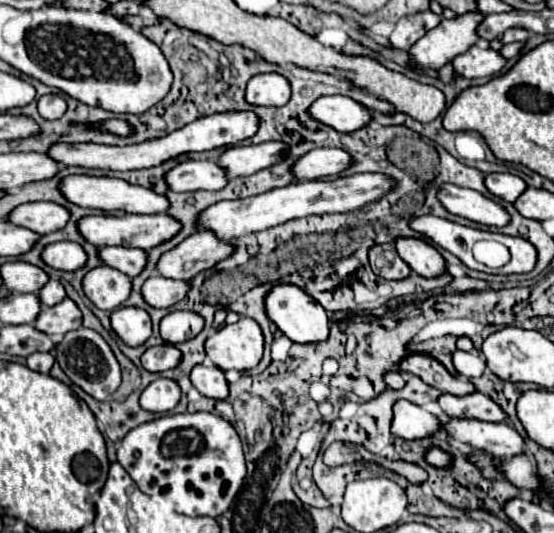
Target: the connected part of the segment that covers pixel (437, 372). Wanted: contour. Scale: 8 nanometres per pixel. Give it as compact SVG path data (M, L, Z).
M408 353L400 361L400 371L410 371L418 375L424 383L440 389L442 393L448 391L452 395L468 395L476 391L476 387L468 379L456 379L440 361L426 353Z

